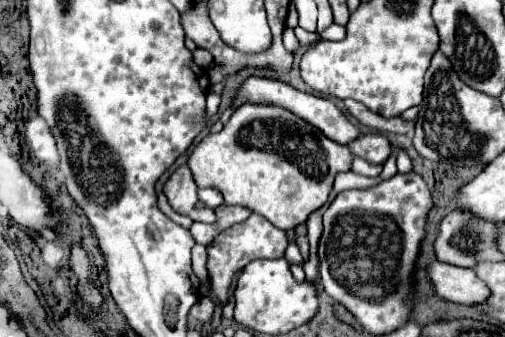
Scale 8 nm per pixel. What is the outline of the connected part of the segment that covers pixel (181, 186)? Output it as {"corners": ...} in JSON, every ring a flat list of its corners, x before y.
{"corners":[[187,164,171,174,163,192,175,212,193,218,195,222,215,222,215,212,211,208,197,208,197,184]]}

